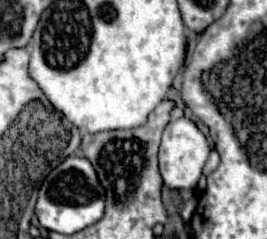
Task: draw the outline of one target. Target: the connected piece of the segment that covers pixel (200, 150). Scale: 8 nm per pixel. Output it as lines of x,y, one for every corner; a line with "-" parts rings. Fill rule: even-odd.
191,119
171,121
171,157
159,157
159,173
167,189
193,191
209,157
209,143

